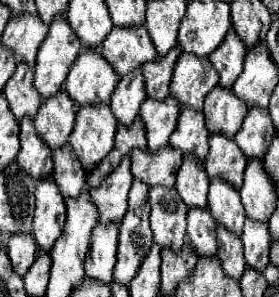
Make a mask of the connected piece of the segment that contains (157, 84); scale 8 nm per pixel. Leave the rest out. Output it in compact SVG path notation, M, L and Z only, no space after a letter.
M179 46L171 48L167 56L161 56L153 60L151 64L143 64L143 76L145 76L145 88L147 96L155 100L163 100L169 96L169 84L173 76L173 66L183 50Z

